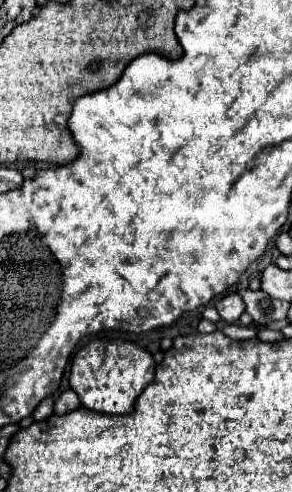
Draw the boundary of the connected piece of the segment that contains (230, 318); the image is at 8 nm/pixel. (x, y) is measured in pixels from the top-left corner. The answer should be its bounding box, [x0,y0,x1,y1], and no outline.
[216,293,244,323]

